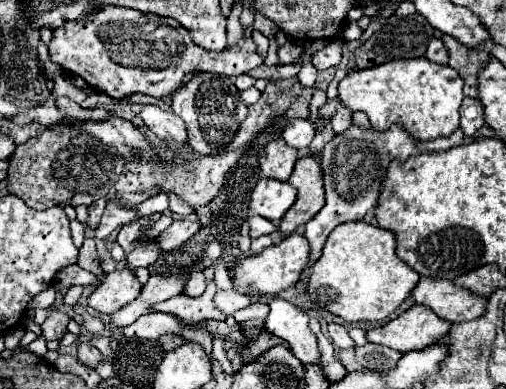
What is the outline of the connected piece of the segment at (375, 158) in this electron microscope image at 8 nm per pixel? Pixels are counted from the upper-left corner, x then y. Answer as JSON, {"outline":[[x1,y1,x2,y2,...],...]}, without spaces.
{"outline":[[351,125,347,133,343,135,335,135,325,149,321,151,321,167,323,167,323,175,325,175,325,207,305,225,305,239,311,245,311,253,309,253,309,261,301,273,301,279,295,283,295,291,297,295,305,291,305,271,309,269,309,265,313,265,319,257,321,257,321,249,325,245,327,235,341,223,347,221,361,221,365,217,365,213,377,205,377,197,379,197,379,189,381,183,385,179,385,171,390,163,398,159,405,162,411,155,416,154,417,141,411,139,407,135,407,131,403,131,403,127,391,127,391,131,365,131,357,125]]}

